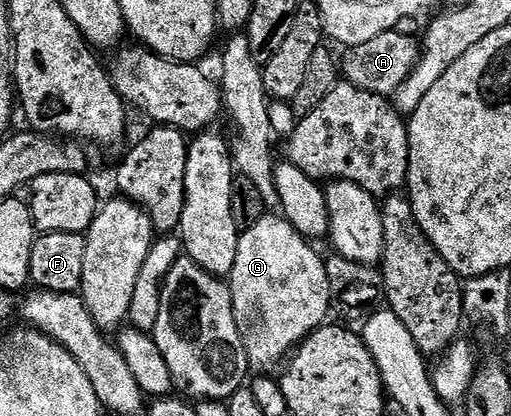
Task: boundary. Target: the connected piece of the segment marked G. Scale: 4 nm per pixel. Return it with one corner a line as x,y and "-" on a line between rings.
266,213
253,228
240,233
239,252
235,252
235,268
227,279
233,291
235,320
243,348
249,357
249,365
256,369
258,366
261,372
276,371
286,361
285,353
288,350
296,351
309,335
326,325
328,318
325,317
331,314
326,259
320,258
313,251
314,243
297,231
284,216
274,214

